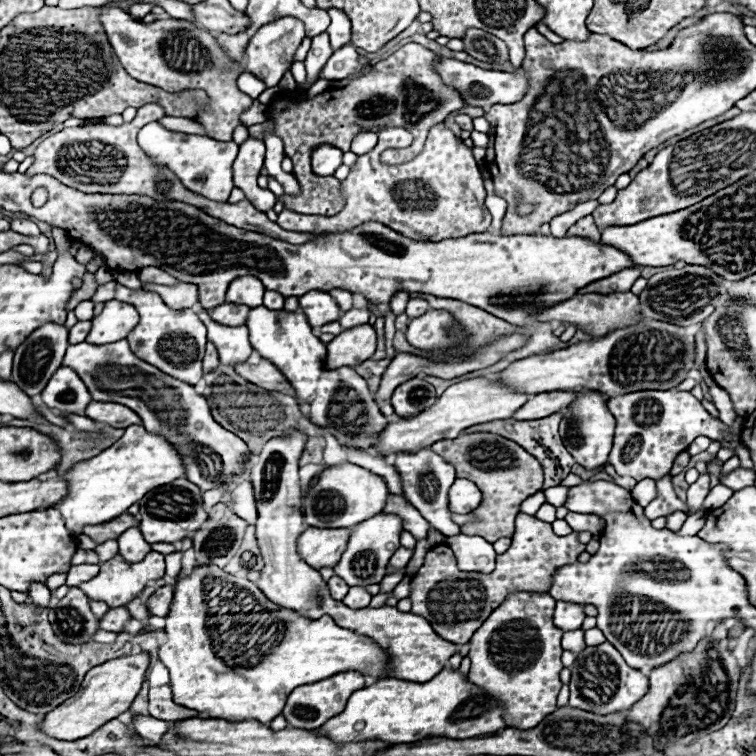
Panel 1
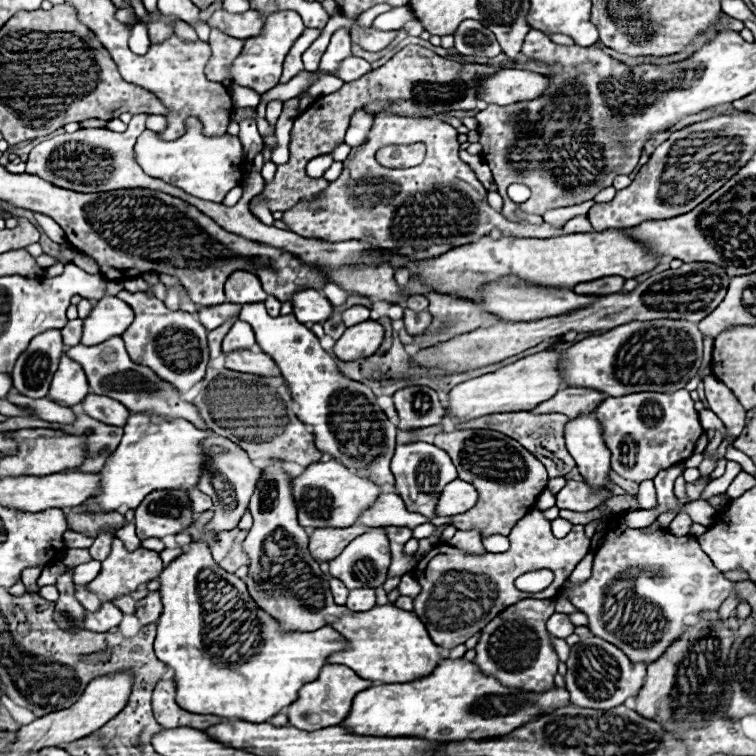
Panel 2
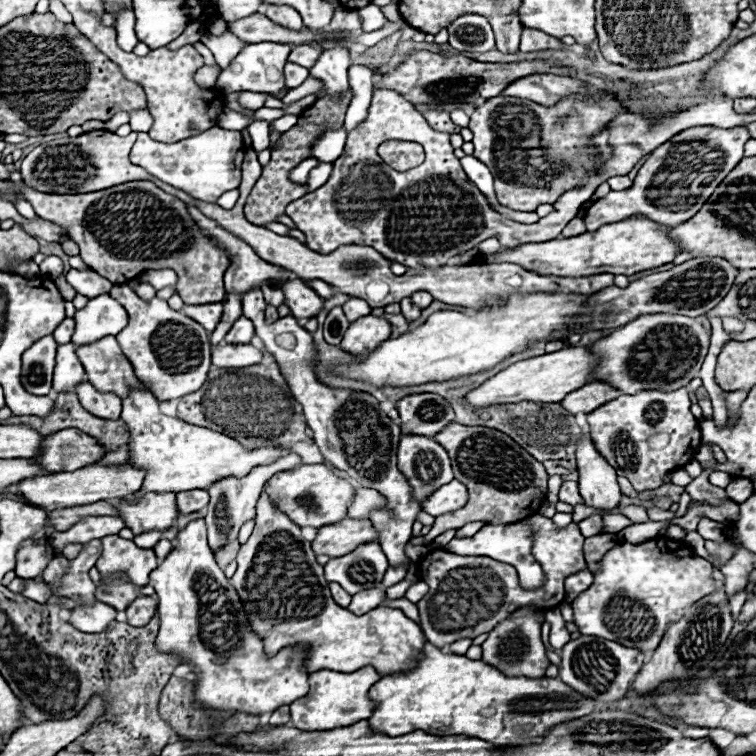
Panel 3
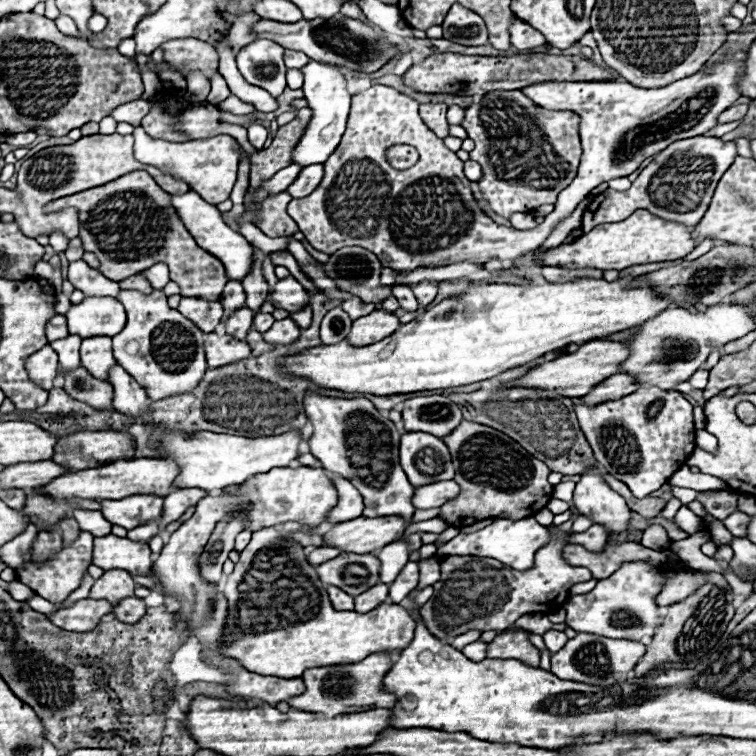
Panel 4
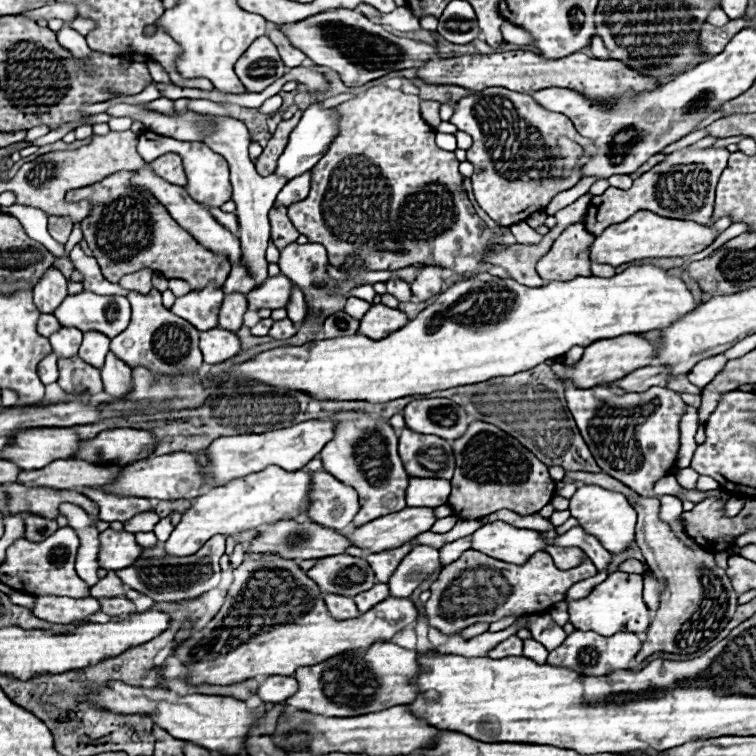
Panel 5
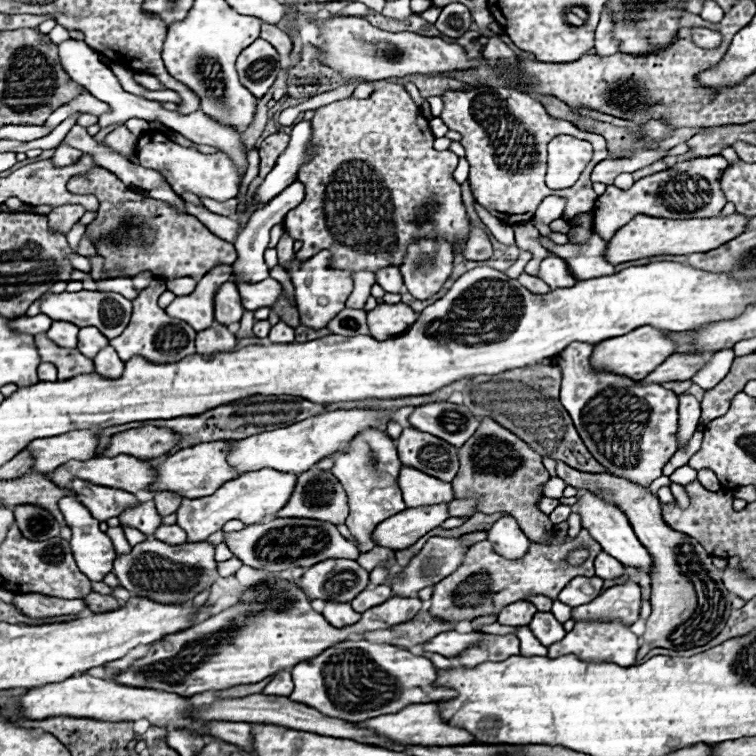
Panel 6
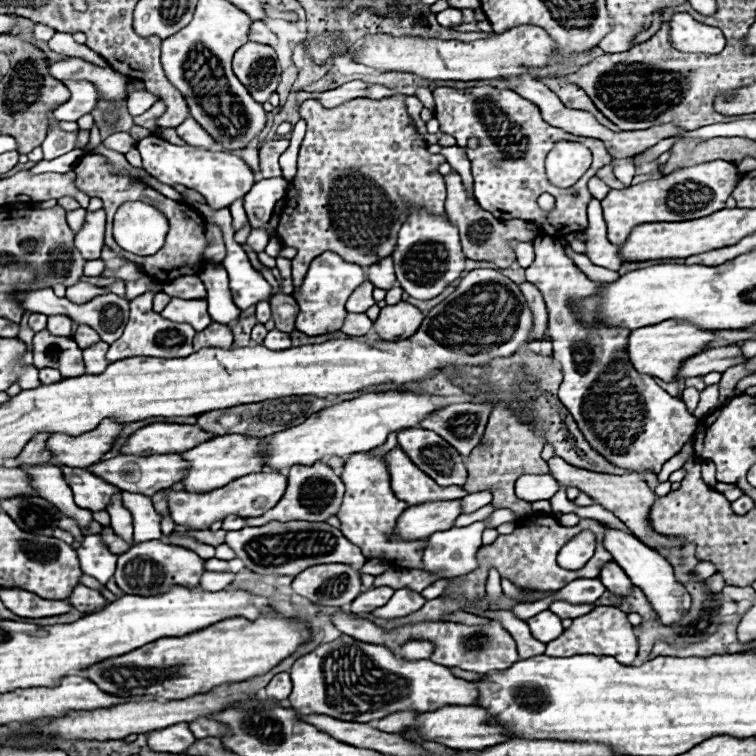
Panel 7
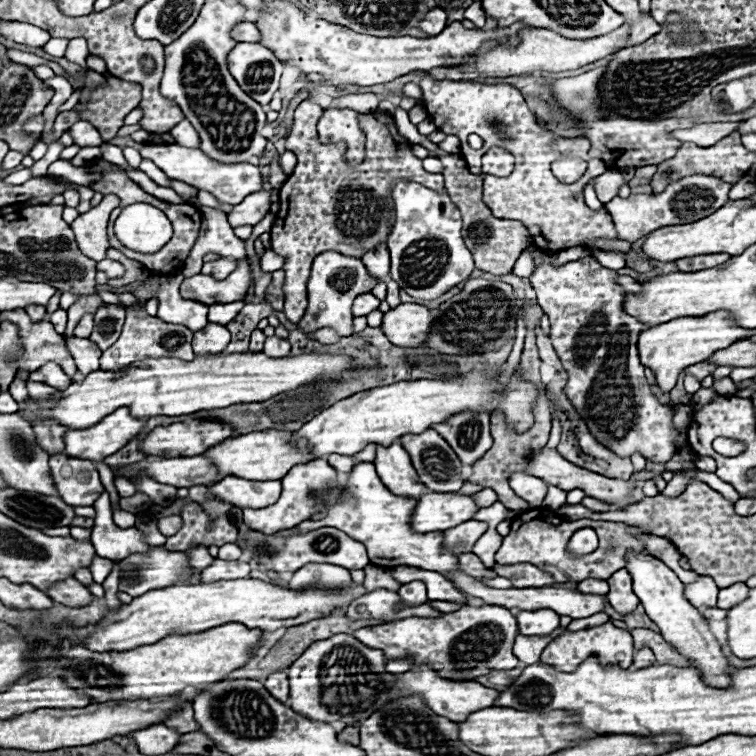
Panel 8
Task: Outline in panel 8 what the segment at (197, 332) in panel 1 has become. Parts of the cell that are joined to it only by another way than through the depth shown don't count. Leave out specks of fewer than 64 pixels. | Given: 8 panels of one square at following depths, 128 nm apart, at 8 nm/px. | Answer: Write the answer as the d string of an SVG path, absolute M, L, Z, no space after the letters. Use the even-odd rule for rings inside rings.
M128 308L126 322L122 328L122 334L116 344L112 344L108 350L102 352L100 370L122 370L134 362L140 362L144 358L182 358L182 360L194 360L192 352L192 332L180 324L166 324L158 320L156 316L148 316L144 308Z

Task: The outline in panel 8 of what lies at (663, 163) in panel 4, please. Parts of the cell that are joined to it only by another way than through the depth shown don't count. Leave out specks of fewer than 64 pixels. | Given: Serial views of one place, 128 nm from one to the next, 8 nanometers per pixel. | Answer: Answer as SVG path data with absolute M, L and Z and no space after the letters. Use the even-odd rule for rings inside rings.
M694 174L668 184L668 188L660 194L630 194L624 200L616 196L606 204L606 210L616 224L618 238L636 242L638 238L654 232L654 228L664 228L666 224L686 224L690 220L702 220L702 216L710 216L710 212L716 212L722 208L722 204L728 202L730 188L732 184L722 182L714 176Z

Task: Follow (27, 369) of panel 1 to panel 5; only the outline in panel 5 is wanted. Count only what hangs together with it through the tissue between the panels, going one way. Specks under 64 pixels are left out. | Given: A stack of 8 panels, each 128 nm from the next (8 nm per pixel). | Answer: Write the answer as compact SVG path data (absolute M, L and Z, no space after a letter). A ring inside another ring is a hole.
M48 354L40 364L38 364L38 376L44 384L52 384L58 380L58 368L56 368L56 356Z

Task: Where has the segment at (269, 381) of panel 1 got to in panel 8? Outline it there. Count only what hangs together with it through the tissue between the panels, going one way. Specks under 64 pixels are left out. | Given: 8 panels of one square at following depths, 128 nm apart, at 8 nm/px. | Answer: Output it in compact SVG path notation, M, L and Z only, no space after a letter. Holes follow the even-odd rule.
M208 324L202 328L202 332L194 332L192 348L198 356L208 356L208 354L218 354L230 344L230 332L226 326L218 324Z

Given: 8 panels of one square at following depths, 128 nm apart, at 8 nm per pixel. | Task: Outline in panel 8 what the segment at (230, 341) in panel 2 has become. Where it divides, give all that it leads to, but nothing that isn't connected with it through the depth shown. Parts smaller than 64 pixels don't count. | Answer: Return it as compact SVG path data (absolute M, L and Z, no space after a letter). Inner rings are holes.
M218 258L218 260L212 260L212 262L204 262L202 274L212 274L216 280L224 280L234 268L236 268L236 260ZM237 301L228 304L214 304L210 306L210 312L208 312L208 322L214 322L214 324L222 324L226 326L238 312L240 308L243 308L245 301Z

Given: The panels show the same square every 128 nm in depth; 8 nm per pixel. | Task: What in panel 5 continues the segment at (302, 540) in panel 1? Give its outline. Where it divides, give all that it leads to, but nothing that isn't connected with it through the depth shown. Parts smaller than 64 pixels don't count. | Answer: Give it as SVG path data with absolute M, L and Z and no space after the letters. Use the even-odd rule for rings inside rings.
M404 508L354 528L348 540L354 546L368 548L372 552L392 550L414 540L418 534L428 532L434 522L434 508Z

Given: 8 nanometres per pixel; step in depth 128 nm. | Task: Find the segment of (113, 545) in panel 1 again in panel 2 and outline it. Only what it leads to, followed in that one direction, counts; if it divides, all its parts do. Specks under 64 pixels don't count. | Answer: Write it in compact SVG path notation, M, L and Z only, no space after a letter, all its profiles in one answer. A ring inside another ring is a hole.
M100 534L100 536L94 540L94 544L88 548L92 560L102 562L102 560L110 554L110 542L112 542L112 538L114 538L112 534Z

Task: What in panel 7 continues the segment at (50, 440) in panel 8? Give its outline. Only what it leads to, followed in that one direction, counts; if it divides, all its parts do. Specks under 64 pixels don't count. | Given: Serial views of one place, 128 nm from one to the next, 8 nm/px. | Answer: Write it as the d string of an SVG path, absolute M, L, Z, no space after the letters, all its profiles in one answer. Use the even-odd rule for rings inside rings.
M38 434L34 436L24 450L20 452L20 456L16 458L18 466L32 466L32 464L46 464L52 460L52 452L46 450L46 440L50 438L50 434Z

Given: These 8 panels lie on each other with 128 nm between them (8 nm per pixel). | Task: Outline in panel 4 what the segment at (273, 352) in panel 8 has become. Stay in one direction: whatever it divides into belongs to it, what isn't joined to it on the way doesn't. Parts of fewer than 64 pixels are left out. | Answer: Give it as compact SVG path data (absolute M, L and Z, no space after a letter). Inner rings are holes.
M287 317L280 322L276 322L268 332L262 334L266 342L270 344L292 344L300 336L300 328L292 318Z

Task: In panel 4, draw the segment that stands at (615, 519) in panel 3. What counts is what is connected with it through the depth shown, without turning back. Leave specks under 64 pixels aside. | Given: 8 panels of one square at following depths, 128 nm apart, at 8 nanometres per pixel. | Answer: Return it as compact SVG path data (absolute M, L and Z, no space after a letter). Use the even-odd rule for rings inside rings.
M592 524L586 532L570 532L566 538L570 544L582 544L588 552L602 552L602 546L608 542L608 532L600 524Z

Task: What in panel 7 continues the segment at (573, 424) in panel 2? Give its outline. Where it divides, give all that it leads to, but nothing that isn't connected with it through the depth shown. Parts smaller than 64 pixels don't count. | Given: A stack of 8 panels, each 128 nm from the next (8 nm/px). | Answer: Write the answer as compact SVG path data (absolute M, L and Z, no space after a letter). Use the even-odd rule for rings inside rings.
M608 526L604 536L604 548L614 556L614 562L628 574L632 584L644 592L646 600L650 602L662 624L676 624L676 620L680 620L690 610L690 594L686 592L686 588L682 588L682 584L678 584L668 560L662 558L658 552L644 546L638 538Z

